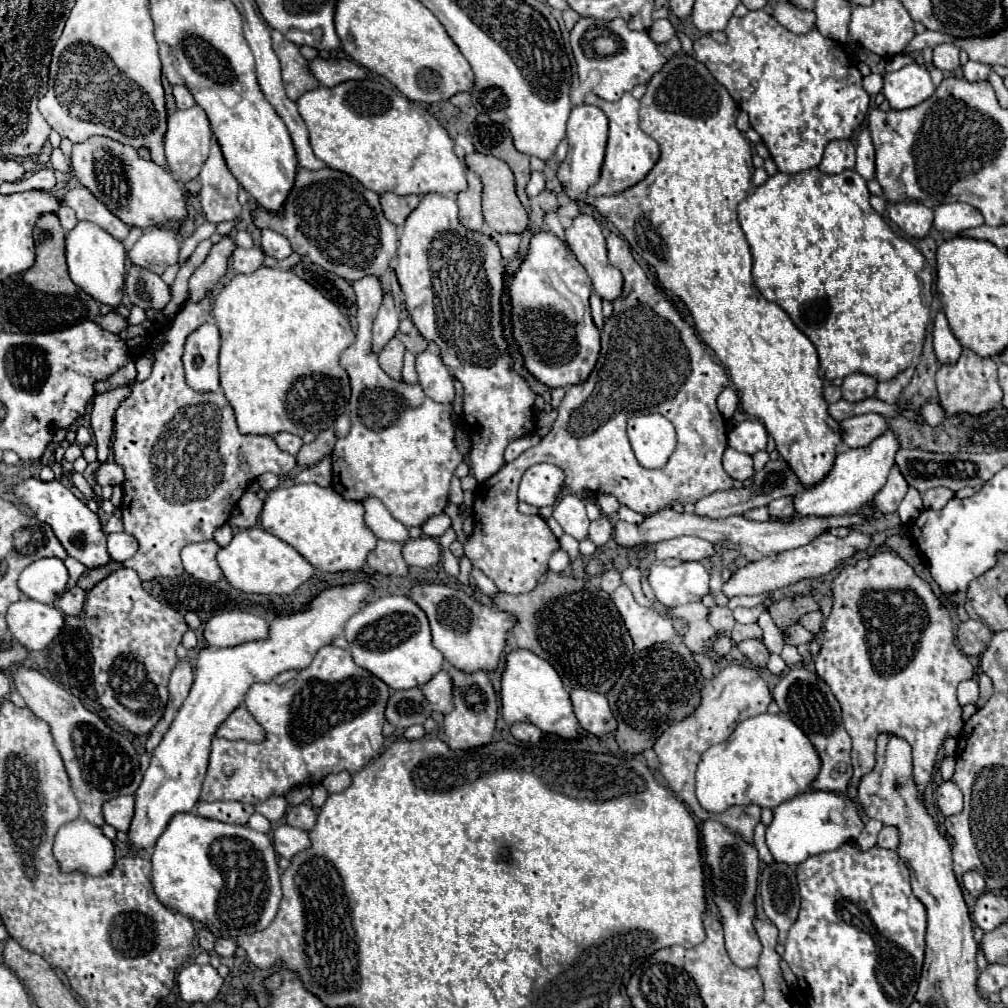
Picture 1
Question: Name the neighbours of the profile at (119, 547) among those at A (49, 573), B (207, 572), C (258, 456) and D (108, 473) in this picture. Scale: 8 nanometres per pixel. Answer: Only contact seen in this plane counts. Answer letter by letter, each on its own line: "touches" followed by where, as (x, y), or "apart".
A: apart
B: apart
C: touches (138, 544)
D: apart

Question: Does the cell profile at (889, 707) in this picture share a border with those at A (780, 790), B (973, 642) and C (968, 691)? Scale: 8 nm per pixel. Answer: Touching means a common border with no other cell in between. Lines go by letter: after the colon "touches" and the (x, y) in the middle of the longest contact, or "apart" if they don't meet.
A: apart
B: touches (962, 650)
C: touches (957, 689)

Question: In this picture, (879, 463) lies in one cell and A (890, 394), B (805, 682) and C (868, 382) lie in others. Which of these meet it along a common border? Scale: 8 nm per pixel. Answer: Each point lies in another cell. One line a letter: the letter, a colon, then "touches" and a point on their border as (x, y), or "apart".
A: apart
B: apart
C: apart

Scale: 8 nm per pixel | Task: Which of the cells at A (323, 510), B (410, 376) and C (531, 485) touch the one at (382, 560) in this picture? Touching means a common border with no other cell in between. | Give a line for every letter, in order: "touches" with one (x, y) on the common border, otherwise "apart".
A: touches (370, 552)
B: apart
C: apart

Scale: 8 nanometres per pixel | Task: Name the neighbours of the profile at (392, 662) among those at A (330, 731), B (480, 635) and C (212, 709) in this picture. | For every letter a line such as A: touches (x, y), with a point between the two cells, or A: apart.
A: touches (368, 670)
B: touches (429, 626)
C: touches (352, 615)

